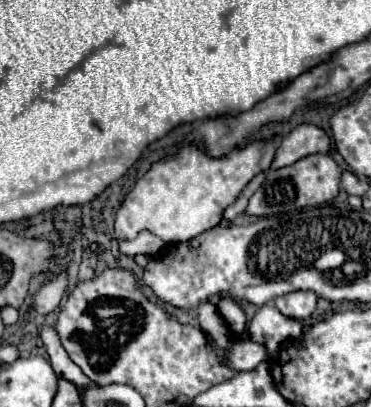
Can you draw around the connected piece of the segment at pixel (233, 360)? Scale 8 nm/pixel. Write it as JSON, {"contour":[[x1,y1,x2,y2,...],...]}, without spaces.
{"contour":[[251,340,235,342,227,354,227,364,235,370,253,370,261,362,267,362,271,354,267,352,265,344,257,344]]}

